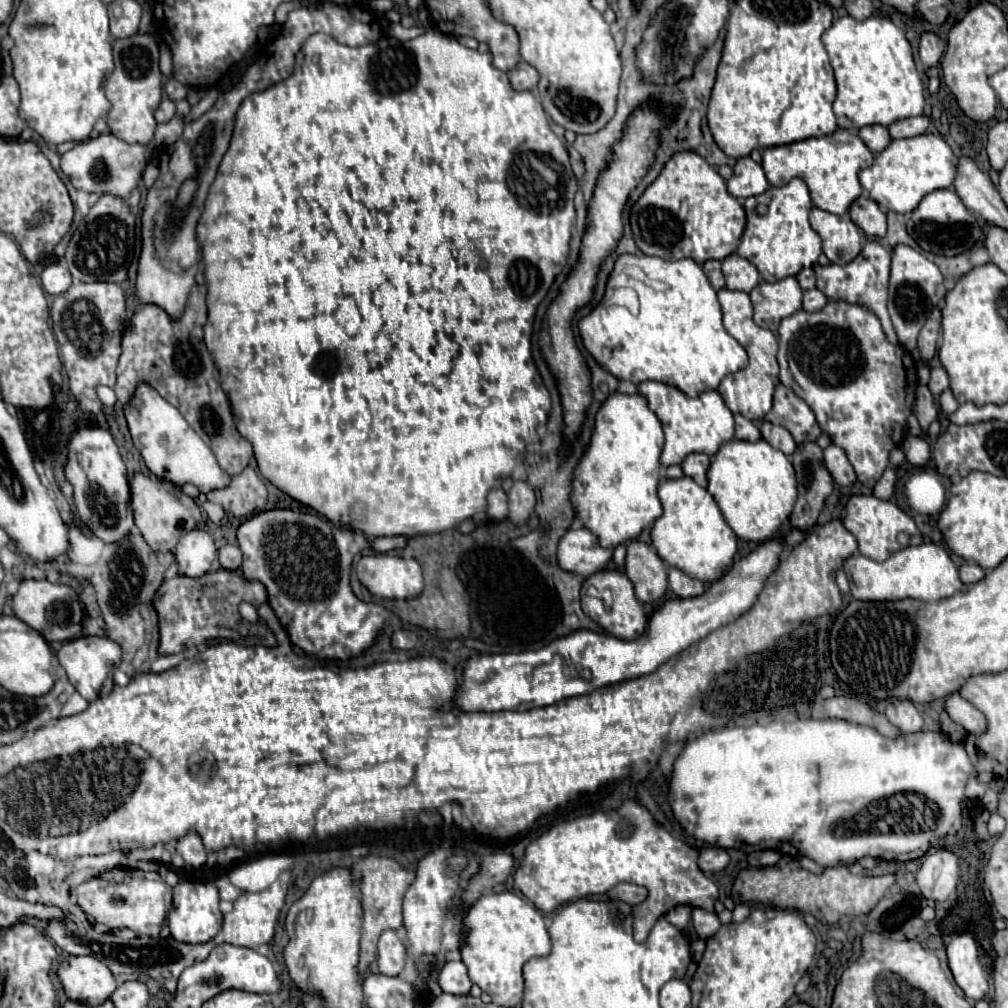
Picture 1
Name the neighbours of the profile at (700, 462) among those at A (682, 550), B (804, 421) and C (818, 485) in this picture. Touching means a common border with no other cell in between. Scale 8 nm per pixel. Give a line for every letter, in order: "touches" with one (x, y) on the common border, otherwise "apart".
A: touches (694, 481)
B: apart
C: apart

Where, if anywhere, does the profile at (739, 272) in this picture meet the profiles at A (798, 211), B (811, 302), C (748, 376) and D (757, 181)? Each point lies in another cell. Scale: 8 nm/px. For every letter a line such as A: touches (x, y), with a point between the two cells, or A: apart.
A: touches (750, 262)
B: apart
C: touches (737, 290)
D: apart

